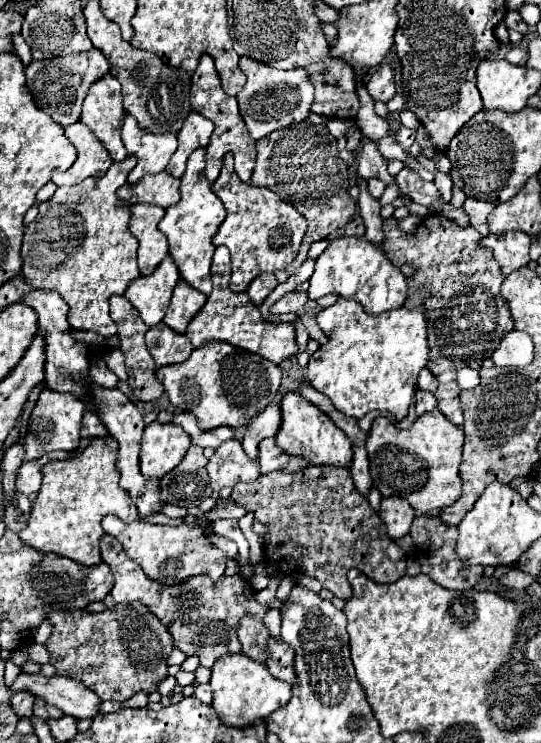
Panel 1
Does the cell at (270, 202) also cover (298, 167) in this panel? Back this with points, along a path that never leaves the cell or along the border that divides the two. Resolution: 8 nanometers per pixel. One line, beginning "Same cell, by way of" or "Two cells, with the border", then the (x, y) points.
Two cells, with the border (250, 182), (252, 185), (272, 190), (277, 196), (287, 201), (288, 205), (294, 206), (299, 211), (299, 214), (302, 214), (303, 218), (307, 220)

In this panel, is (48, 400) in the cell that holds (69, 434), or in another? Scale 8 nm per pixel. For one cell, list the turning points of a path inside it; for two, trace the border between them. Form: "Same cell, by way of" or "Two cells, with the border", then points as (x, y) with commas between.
Same cell, by way of (66, 436)

